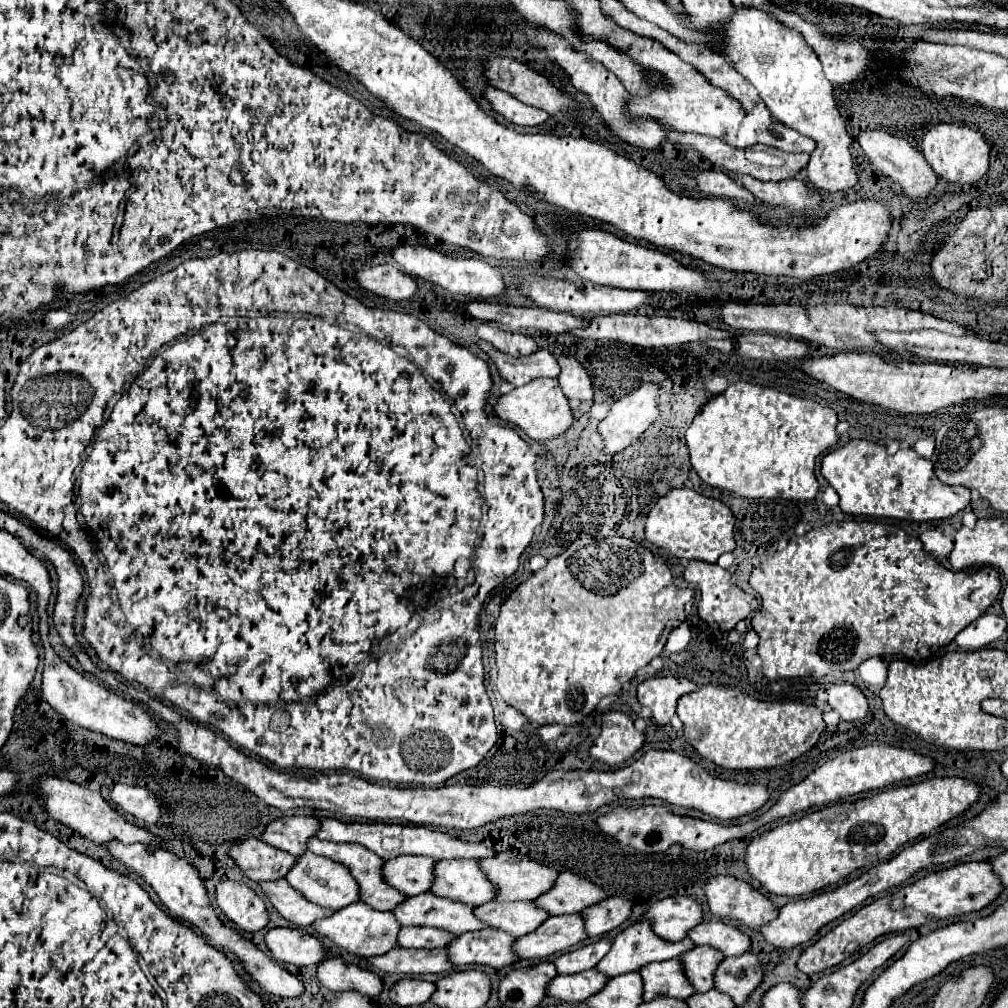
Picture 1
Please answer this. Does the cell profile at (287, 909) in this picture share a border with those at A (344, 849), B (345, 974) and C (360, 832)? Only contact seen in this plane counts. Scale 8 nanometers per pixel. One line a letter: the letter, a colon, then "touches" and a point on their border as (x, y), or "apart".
A: apart
B: apart
C: apart

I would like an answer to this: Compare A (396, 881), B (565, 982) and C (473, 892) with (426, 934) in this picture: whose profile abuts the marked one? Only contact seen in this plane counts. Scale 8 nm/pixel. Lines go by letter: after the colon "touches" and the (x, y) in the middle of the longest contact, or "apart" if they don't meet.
A: apart
B: apart
C: apart

